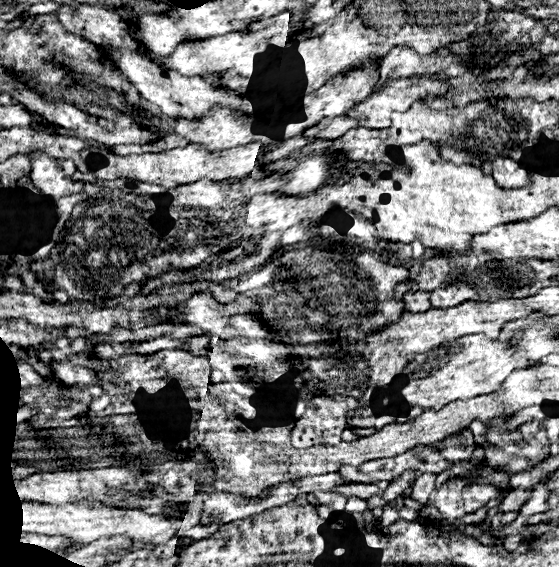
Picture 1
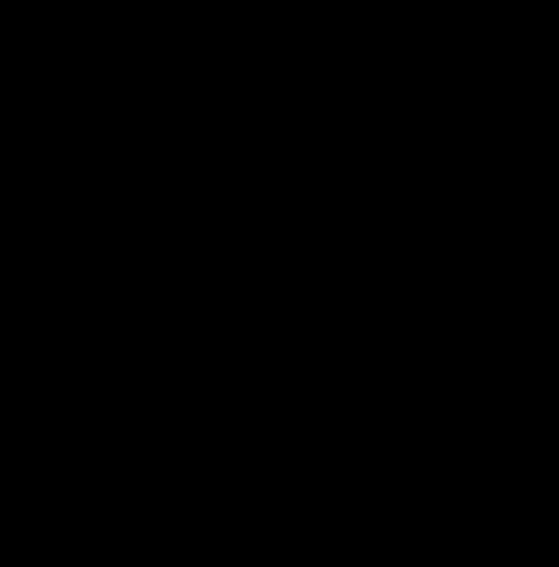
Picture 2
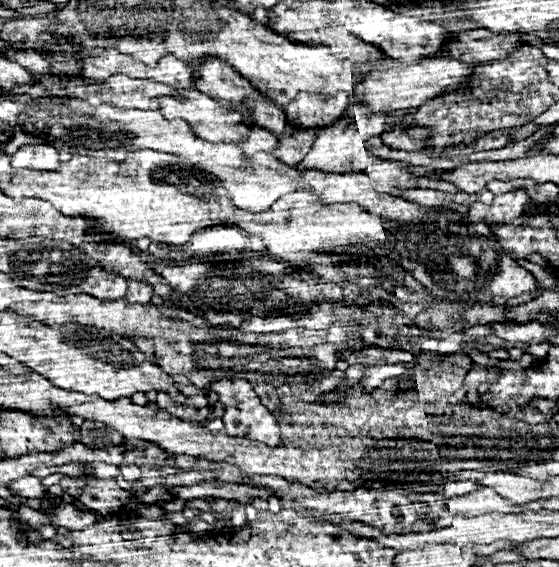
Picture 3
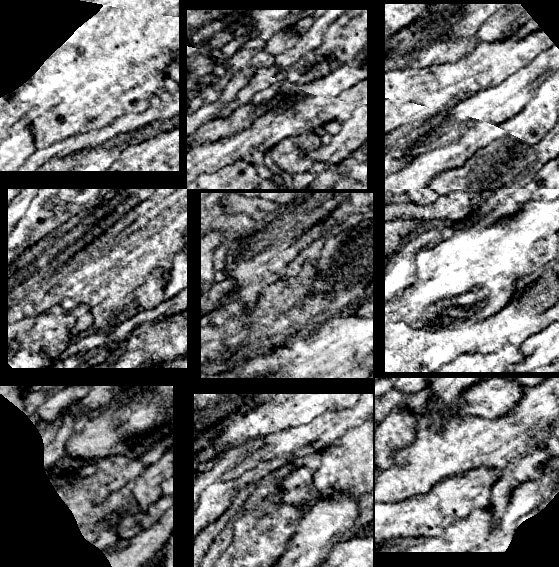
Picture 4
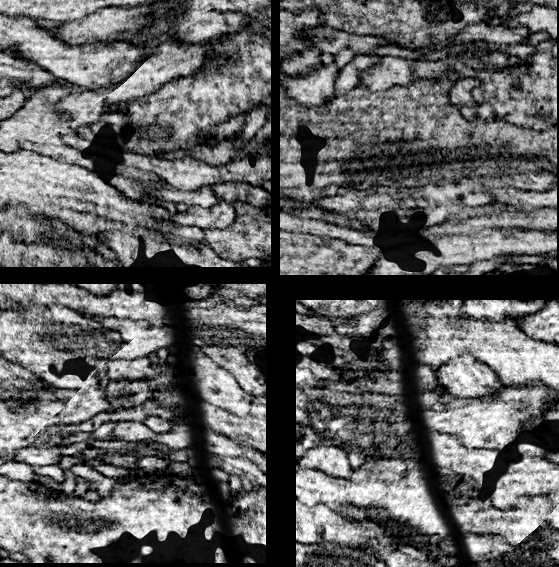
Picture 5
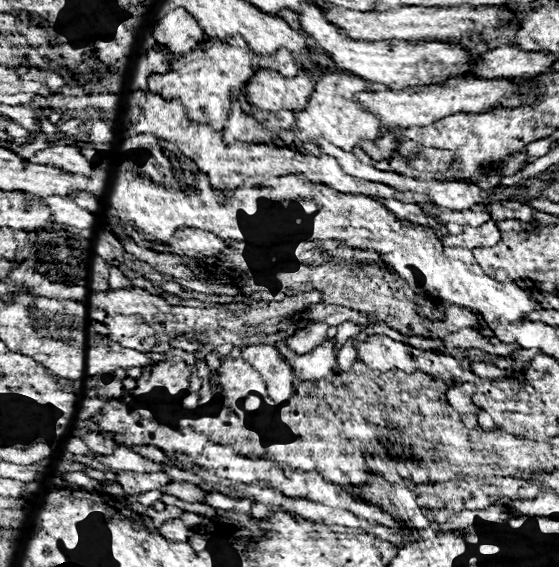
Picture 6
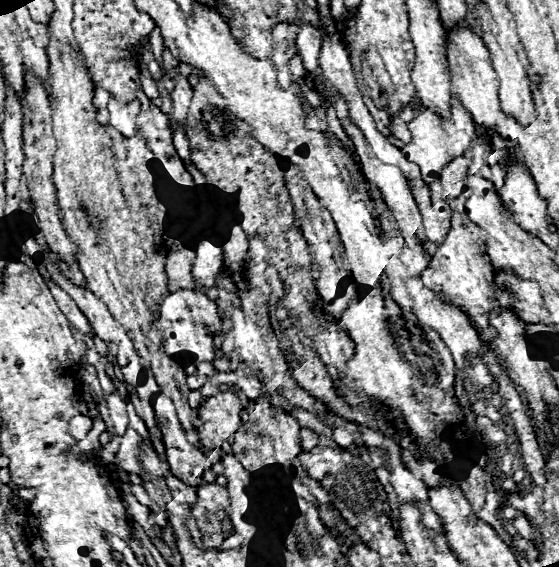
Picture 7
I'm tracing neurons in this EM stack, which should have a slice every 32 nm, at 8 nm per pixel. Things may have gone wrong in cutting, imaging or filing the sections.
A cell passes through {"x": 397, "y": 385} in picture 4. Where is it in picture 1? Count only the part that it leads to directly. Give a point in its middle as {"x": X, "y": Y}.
{"x": 332, "y": 128}

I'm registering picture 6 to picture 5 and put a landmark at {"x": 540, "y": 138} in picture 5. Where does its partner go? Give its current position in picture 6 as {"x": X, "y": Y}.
{"x": 534, "y": 449}

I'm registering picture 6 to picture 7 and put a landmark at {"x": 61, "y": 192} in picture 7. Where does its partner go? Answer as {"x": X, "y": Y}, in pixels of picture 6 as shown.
{"x": 425, "y": 477}

